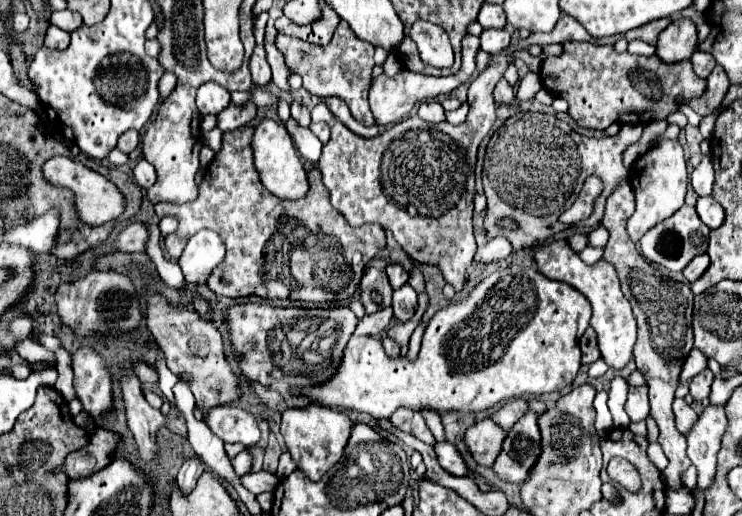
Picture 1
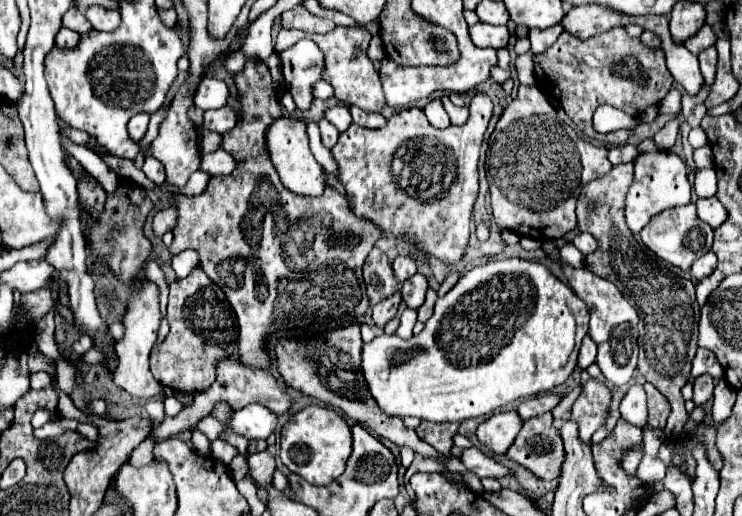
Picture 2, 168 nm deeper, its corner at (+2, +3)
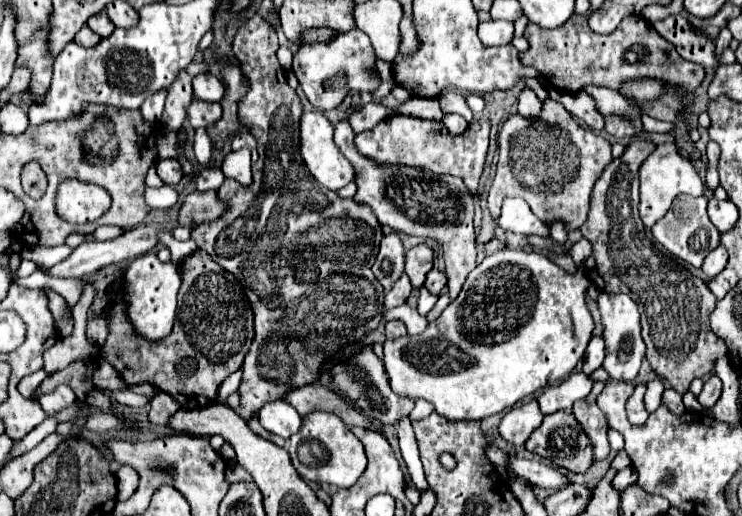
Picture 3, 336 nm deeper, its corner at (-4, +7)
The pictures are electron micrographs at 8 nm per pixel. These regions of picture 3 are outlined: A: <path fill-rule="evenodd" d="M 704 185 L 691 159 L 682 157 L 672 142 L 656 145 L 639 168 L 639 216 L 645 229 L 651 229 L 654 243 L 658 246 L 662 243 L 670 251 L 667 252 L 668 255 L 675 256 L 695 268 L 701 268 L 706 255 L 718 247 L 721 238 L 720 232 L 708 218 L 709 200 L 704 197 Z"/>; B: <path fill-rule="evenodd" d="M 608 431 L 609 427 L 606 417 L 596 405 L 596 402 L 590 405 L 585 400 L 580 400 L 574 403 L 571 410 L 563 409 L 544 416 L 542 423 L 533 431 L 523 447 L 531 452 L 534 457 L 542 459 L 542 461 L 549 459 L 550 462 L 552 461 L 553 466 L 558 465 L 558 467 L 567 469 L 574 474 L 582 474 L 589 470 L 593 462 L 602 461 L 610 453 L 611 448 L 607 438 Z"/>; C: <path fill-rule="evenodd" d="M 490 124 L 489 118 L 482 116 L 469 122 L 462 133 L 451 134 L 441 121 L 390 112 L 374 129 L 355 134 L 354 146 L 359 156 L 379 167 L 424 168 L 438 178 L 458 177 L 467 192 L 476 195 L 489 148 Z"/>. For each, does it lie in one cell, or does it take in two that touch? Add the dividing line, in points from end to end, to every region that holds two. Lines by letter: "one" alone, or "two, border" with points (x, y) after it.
A: two, border (703, 194), (699, 196), (692, 196), (688, 193), (678, 195), (651, 228)
B: two, border (571, 410), (570, 412), (580, 425), (591, 446), (593, 461)
C: one

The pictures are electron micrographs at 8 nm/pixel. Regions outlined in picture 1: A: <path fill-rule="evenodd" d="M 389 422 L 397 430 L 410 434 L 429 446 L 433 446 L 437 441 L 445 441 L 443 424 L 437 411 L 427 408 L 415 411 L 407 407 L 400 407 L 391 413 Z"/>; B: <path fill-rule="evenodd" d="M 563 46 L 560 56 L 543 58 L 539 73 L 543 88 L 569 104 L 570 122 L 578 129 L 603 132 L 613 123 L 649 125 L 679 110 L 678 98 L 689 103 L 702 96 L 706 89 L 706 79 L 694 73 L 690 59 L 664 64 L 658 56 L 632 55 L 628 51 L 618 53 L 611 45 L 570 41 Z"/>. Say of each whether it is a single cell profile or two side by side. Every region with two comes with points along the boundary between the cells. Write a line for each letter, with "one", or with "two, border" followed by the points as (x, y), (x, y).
A: two, border (419, 411), (418, 413), (436, 441)
B: one

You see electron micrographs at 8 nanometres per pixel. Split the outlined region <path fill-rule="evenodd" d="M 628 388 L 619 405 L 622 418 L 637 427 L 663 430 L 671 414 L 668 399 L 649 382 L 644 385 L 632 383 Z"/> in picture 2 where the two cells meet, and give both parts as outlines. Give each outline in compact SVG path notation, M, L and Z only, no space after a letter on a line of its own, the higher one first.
M651 383L642 386L647 394L647 426L663 430L671 414L670 402Z
M640 384L628 385L629 390L625 393L620 403L620 413L625 421L632 425L643 428L647 426L647 394Z

